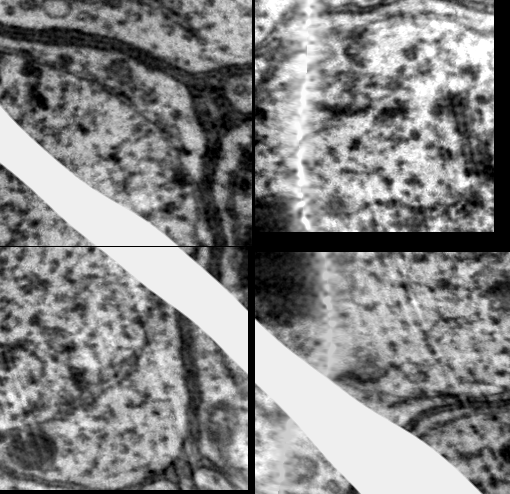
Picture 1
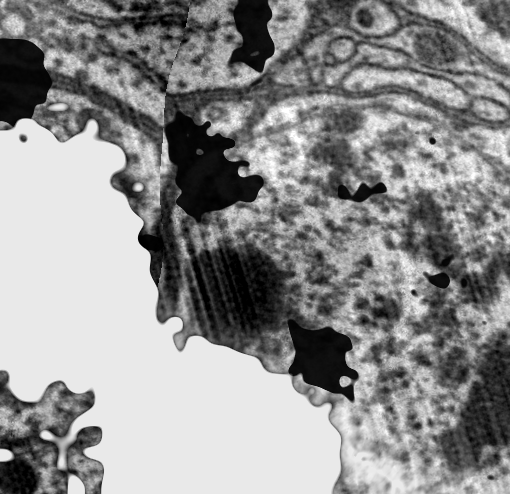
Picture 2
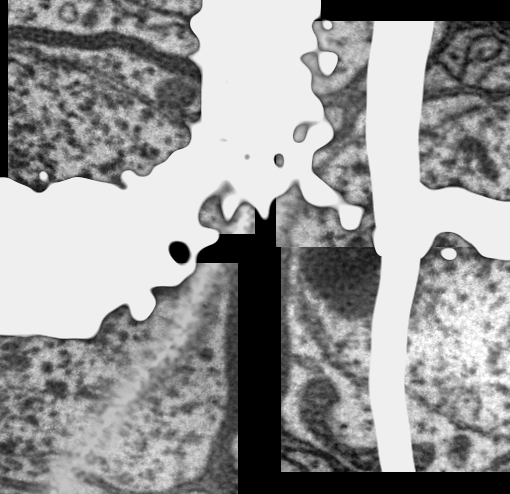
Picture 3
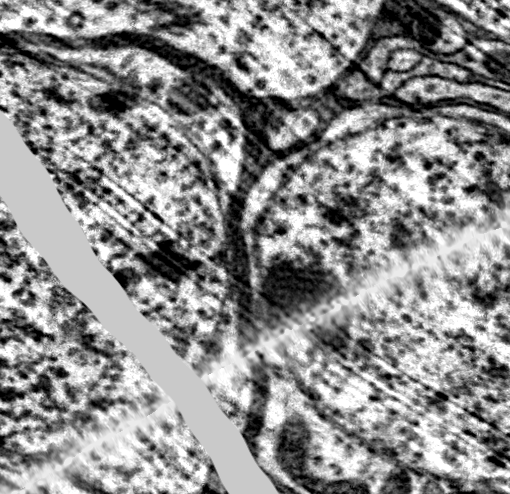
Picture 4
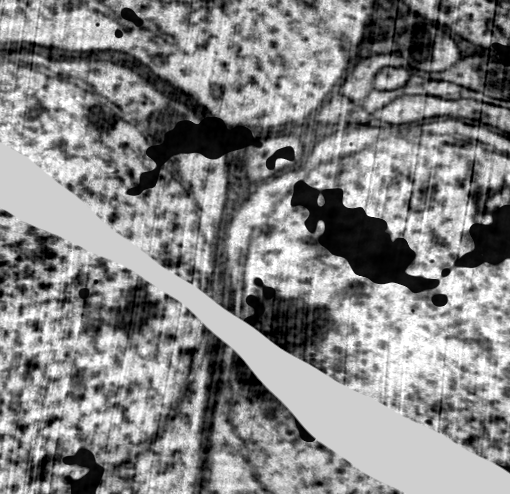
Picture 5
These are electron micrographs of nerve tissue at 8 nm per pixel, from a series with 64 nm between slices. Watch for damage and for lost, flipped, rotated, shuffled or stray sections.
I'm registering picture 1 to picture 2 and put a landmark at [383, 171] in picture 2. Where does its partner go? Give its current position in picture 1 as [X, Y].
[405, 79]

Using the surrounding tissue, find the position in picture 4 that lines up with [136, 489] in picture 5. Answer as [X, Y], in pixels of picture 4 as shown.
[163, 436]

